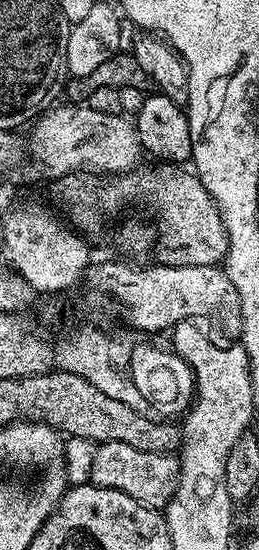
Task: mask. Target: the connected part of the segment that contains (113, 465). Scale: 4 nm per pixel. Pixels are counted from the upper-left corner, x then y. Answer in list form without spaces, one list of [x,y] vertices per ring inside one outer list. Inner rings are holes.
[[[106,442],[96,448],[89,482],[96,487],[118,489],[119,492],[134,497],[139,503],[162,509],[172,499],[179,478],[180,460],[175,454],[150,453],[122,442]]]

